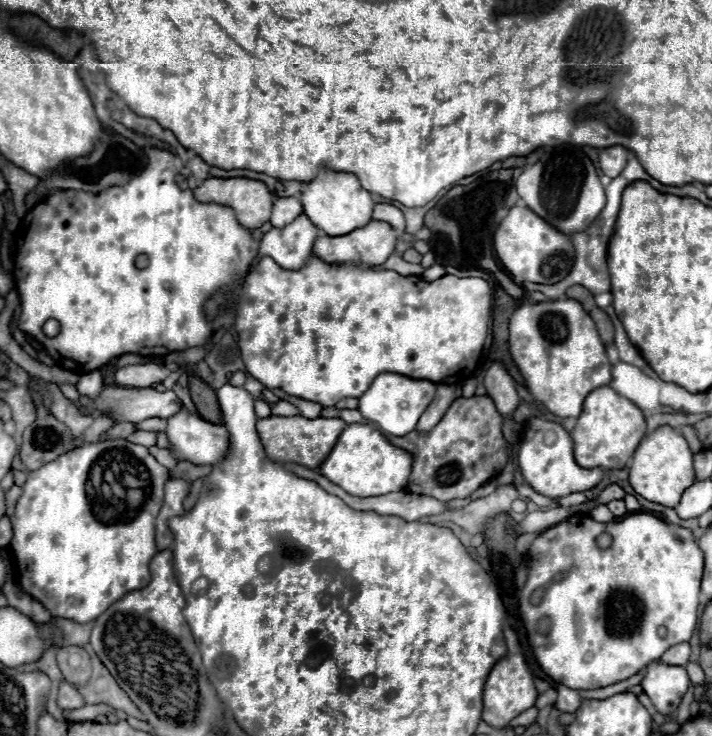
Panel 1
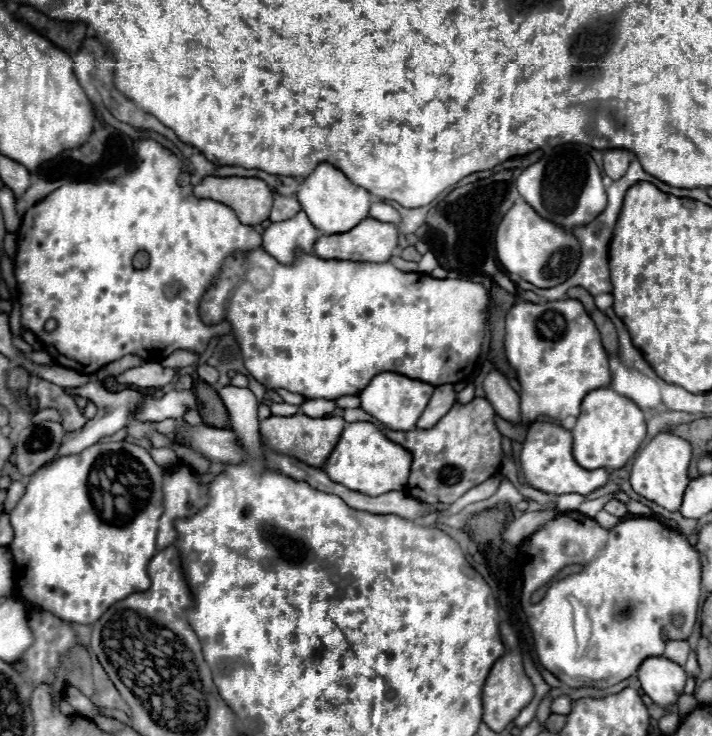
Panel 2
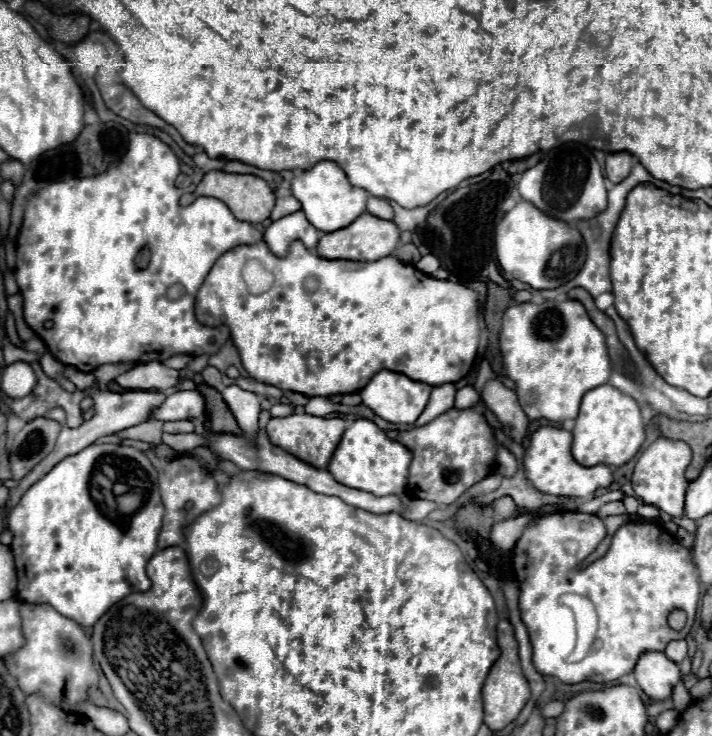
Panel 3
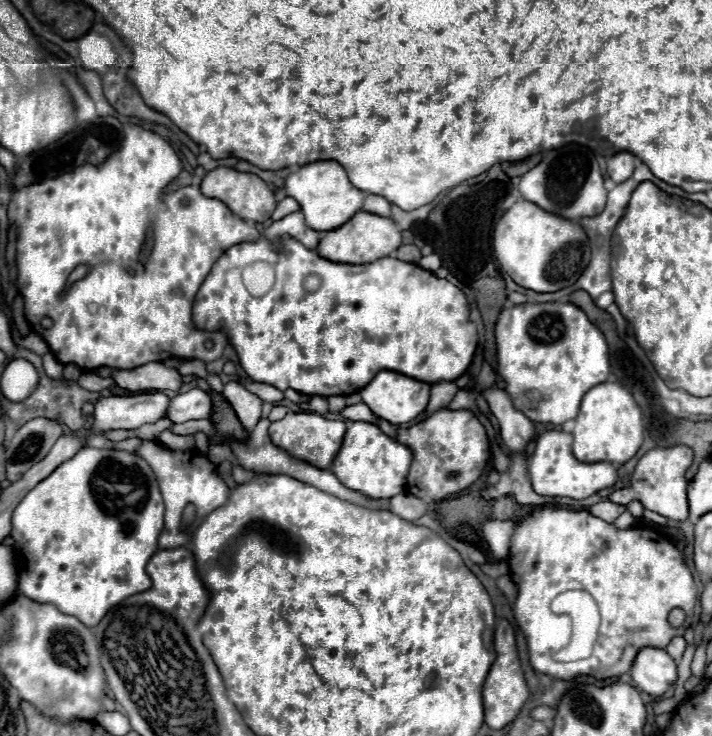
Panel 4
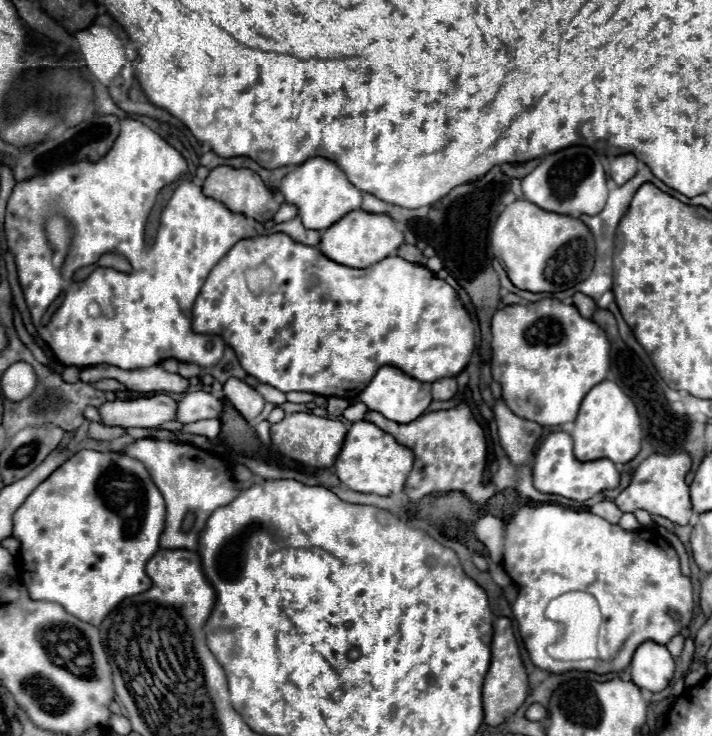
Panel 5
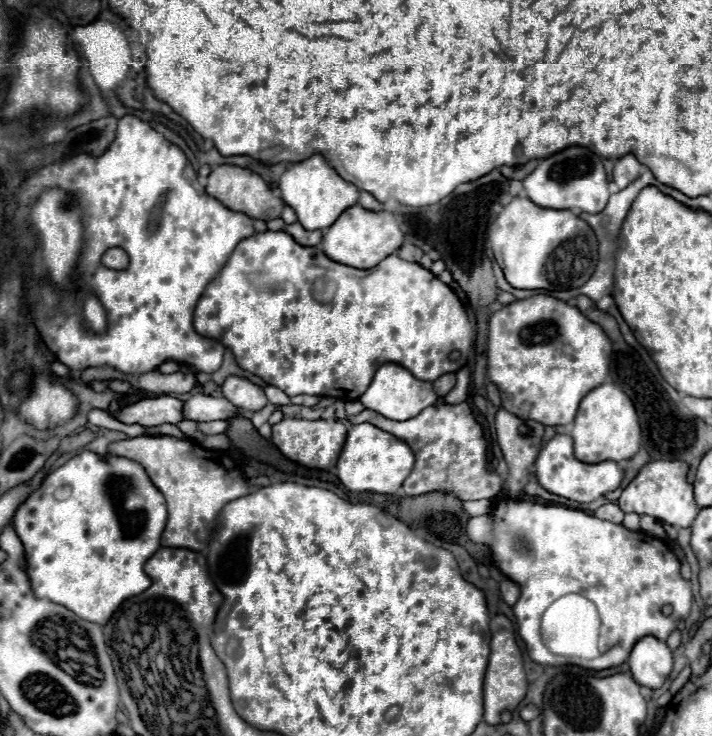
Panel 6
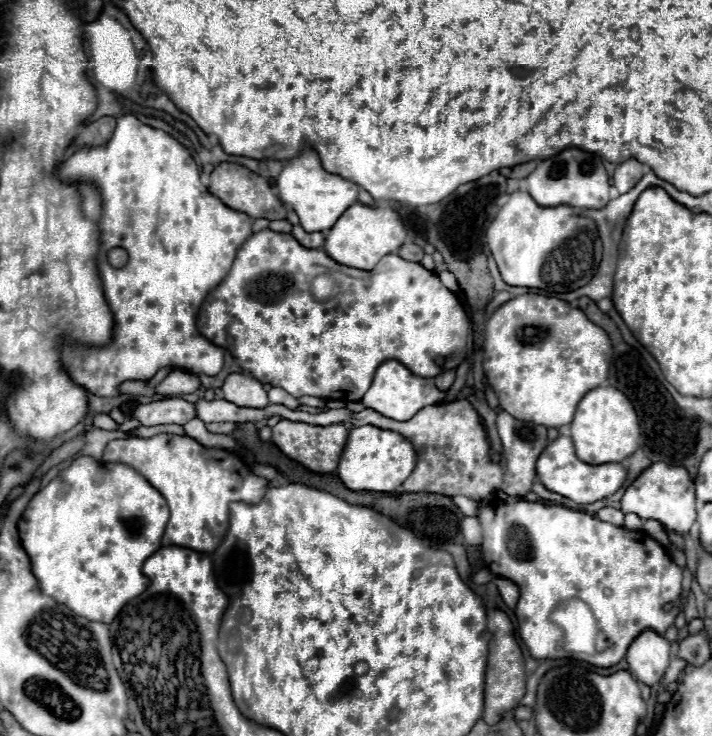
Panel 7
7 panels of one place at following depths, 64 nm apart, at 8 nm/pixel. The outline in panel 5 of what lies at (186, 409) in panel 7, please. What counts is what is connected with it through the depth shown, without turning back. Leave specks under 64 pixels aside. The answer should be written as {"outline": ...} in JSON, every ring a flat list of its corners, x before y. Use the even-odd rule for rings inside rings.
{"outline":[[166,394,138,400,108,400,98,406,102,426,120,428,154,428,162,422,174,420,176,400]]}

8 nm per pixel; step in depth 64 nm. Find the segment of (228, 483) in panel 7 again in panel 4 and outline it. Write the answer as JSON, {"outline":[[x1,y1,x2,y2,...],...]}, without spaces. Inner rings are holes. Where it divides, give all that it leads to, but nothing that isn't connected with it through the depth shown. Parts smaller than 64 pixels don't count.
{"outline":[[142,442,142,446,136,450,138,456,142,456,150,468,156,474,162,498,164,498,164,506,166,506,166,514,164,514,164,530,158,538,158,546,160,550,166,548,178,548,178,546,188,546,190,544,190,532,194,532,194,528,198,528,198,524,204,520,206,514,210,514,214,508,222,506,226,502,226,492,228,486,218,478,216,474,216,464,212,464,206,456,196,454,194,450,170,450,158,442],[192,504,194,506,194,520,192,526,186,528,182,514,184,508]]}

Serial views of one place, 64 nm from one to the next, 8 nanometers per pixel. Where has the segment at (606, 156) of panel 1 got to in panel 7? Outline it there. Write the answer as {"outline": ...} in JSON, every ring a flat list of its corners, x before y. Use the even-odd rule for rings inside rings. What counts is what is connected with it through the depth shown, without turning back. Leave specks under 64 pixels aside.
{"outline":[[630,158,630,160,626,160,626,162,622,162,622,164,616,166,616,172,614,172,614,176,612,176,614,186,616,186,620,192,628,192,628,190,634,188,634,184,644,176,644,172,646,172,646,166,640,164,638,160]]}

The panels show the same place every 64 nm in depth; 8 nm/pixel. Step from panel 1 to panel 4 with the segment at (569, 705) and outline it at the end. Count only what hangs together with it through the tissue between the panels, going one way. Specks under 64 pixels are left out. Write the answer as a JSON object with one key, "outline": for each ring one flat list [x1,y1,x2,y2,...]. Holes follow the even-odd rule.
{"outline":[[538,706,532,710,532,718,536,720,552,720,556,716,556,706]]}

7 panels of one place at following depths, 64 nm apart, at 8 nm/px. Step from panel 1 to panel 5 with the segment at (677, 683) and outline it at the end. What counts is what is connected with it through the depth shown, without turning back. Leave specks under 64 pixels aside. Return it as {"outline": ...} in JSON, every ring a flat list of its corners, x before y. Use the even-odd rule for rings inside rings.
{"outline":[[644,642,638,646,632,662,630,662,630,674,632,682,638,688,650,690,650,692,662,692,670,680,674,678,674,658,666,650,666,646]]}

